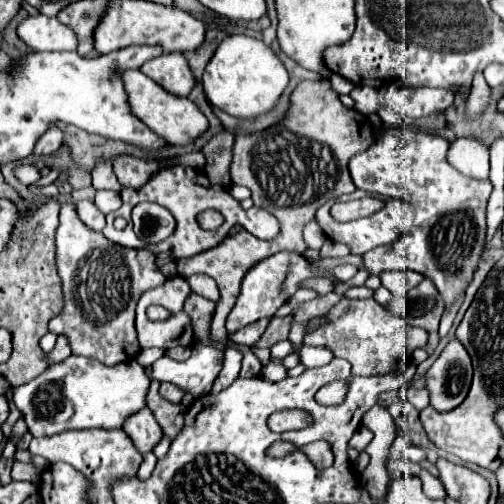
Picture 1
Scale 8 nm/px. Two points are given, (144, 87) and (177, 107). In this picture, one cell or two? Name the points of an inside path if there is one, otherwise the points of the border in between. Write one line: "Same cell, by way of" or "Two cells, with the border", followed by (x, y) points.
Same cell, by way of (161, 97)

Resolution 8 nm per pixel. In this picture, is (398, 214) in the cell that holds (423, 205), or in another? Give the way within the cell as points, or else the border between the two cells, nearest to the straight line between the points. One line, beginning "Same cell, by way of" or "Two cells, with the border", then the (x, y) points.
Two cells, with the border (377, 248), (399, 240), (400, 236), (410, 231), (413, 224), (413, 208), (410, 205), (407, 205), (400, 199), (382, 198)

